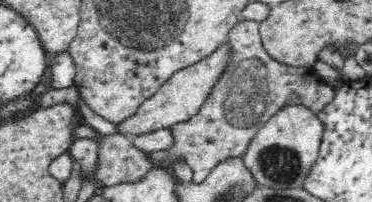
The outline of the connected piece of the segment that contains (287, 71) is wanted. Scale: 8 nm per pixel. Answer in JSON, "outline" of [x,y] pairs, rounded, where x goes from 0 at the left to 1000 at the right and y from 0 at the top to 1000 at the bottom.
{"outline":[[[645,94],[613,163],[613,297],[605,361],[573,421],[522,574],[452,629],[465,708],[449,738],[392,752],[414,817],[492,797],[519,842],[519,896],[551,896],[594,807],[651,777],[667,698],[753,540],[772,520],[817,520],[841,554],[863,550],[898,475],[895,426],[874,411],[831,337],[745,312],[710,248],[699,109]]]}

